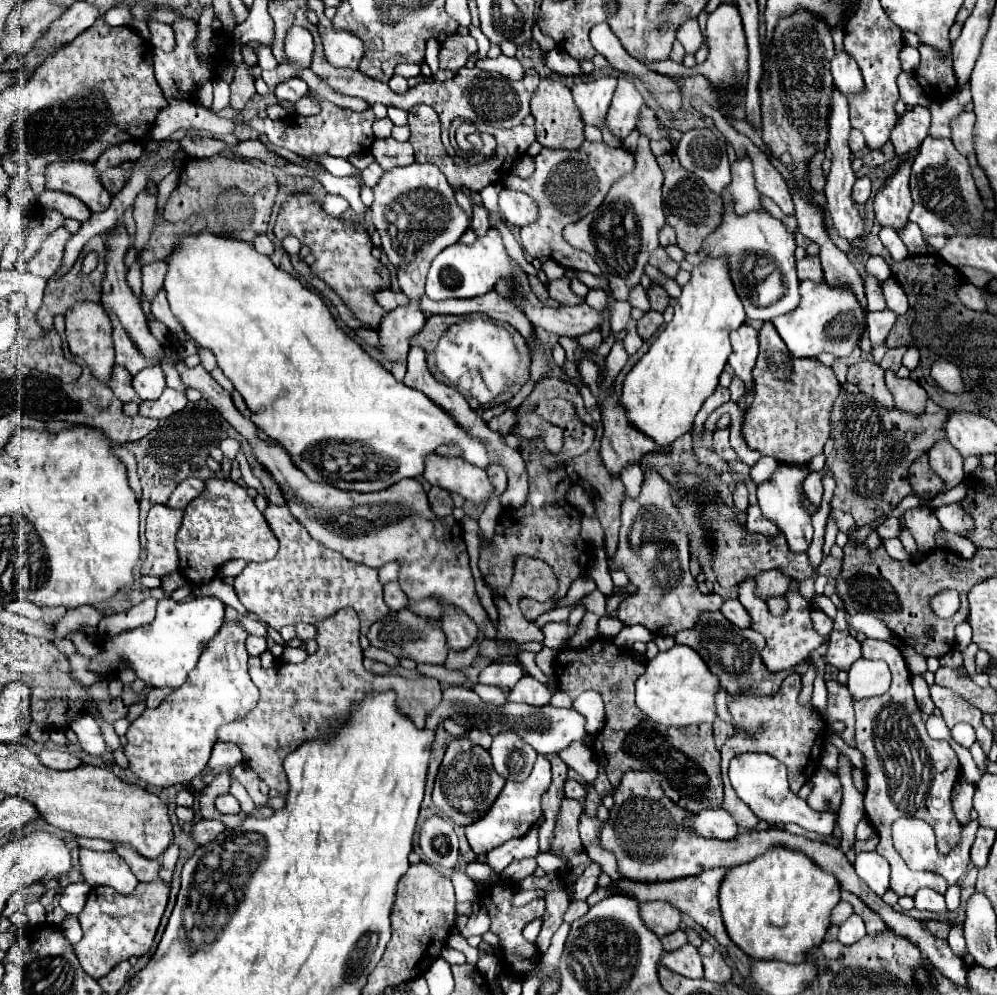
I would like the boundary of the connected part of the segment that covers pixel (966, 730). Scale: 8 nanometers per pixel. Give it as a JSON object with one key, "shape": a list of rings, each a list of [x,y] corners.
{"shape":[[[958,723],[958,725],[952,729],[952,739],[954,739],[958,745],[970,749],[970,745],[976,741],[976,735],[974,735],[974,729],[972,729],[968,723]]]}

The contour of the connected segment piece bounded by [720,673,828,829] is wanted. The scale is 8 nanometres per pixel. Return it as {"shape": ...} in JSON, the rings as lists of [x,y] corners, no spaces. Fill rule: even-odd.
{"shape":[[[792,673],[784,679],[780,691],[774,695],[758,697],[752,693],[734,693],[734,697],[730,697],[728,709],[730,709],[736,733],[734,733],[734,737],[726,739],[726,743],[720,749],[722,779],[724,779],[722,807],[744,829],[756,827],[758,819],[750,811],[750,807],[740,801],[740,797],[736,795],[736,791],[732,789],[732,785],[728,781],[728,763],[732,757],[736,757],[740,753],[770,753],[770,755],[778,757],[778,761],[782,761],[788,767],[788,781],[790,781],[790,789],[794,793],[798,793],[800,787],[804,783],[808,783],[820,767],[820,755],[826,745],[828,725],[826,725],[824,717],[810,703],[800,703],[800,689],[802,689],[802,677],[798,673]]]}

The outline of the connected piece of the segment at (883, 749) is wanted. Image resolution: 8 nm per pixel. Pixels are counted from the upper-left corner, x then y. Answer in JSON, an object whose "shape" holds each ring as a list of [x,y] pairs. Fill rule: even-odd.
{"shape":[[[866,639],[862,643],[862,657],[888,661],[892,671],[892,685],[884,695],[866,697],[856,701],[856,749],[866,757],[866,793],[864,805],[866,815],[876,829],[880,843],[876,851],[890,863],[890,889],[898,897],[914,897],[918,889],[930,887],[936,893],[946,893],[946,883],[942,875],[932,871],[910,871],[898,851],[892,845],[890,825],[898,817],[918,817],[924,819],[936,833],[936,847],[940,853],[950,853],[962,839],[962,825],[952,811],[952,787],[960,777],[960,761],[956,751],[948,741],[936,741],[926,733],[920,707],[912,693],[910,671],[900,649],[885,641]]]}

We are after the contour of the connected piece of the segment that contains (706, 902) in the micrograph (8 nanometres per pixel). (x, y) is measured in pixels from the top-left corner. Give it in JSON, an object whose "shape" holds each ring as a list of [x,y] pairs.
{"shape":[[[708,869],[704,871],[702,875],[694,875],[694,877],[682,877],[682,879],[674,879],[674,881],[662,881],[662,883],[634,883],[634,881],[628,881],[628,879],[618,879],[618,881],[612,881],[608,885],[608,889],[620,893],[620,895],[626,895],[626,897],[634,897],[636,901],[644,903],[644,901],[668,901],[672,905],[676,905],[680,911],[688,913],[696,923],[700,923],[702,927],[706,927],[708,933],[712,933],[716,937],[716,941],[720,945],[724,945],[732,957],[732,961],[736,963],[738,971],[744,975],[750,967],[750,957],[746,957],[728,937],[726,929],[724,929],[724,923],[722,923],[722,917],[720,917],[720,907],[718,907],[718,887],[720,887],[720,881],[724,877],[726,869]]]}

